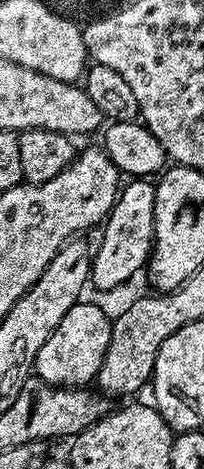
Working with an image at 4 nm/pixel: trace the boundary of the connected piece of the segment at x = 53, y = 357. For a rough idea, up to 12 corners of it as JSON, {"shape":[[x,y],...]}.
{"shape":[[81,300],[36,357],[35,377],[68,388],[100,371],[112,322]]}

